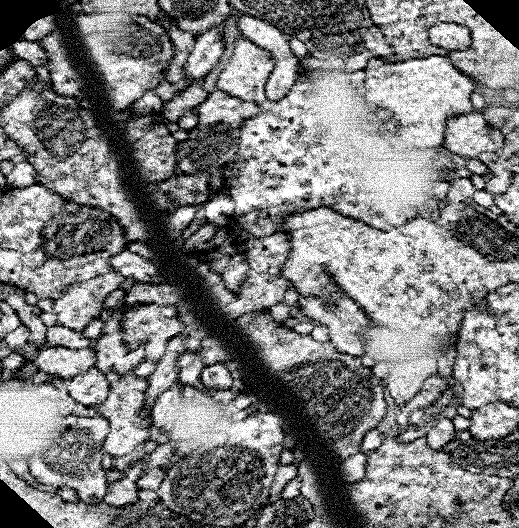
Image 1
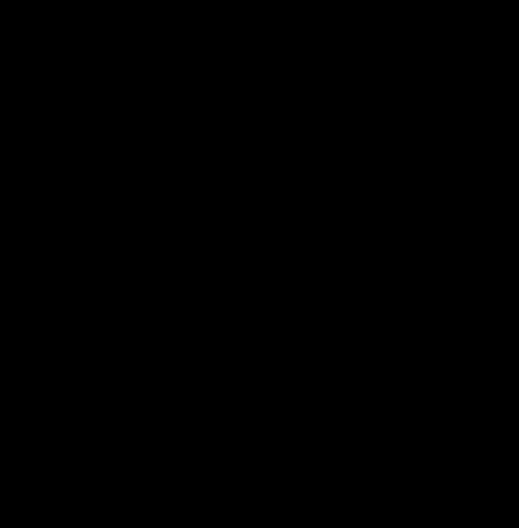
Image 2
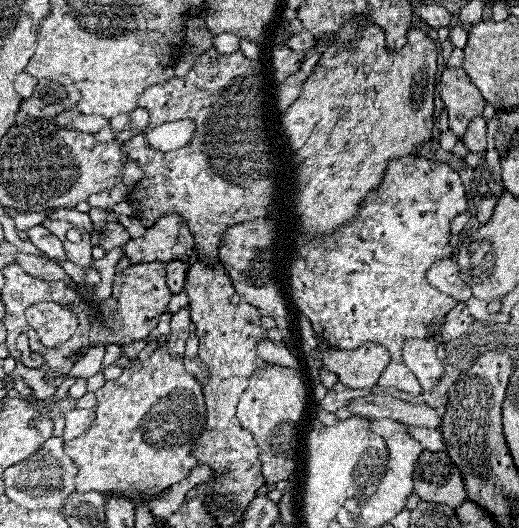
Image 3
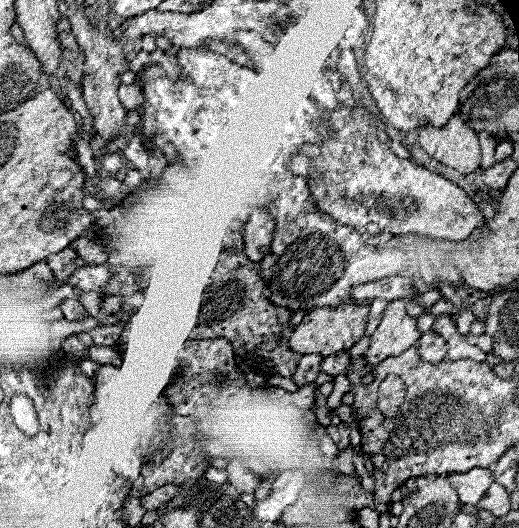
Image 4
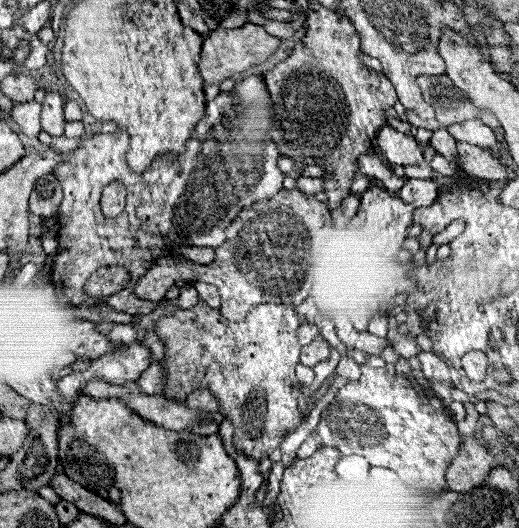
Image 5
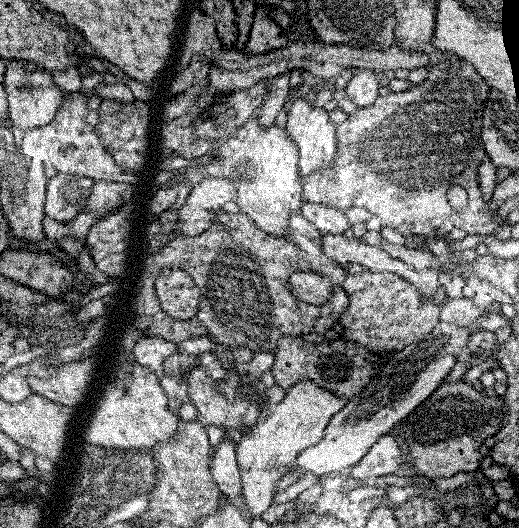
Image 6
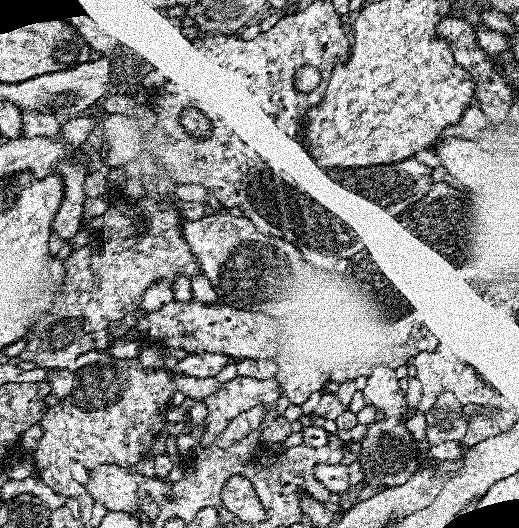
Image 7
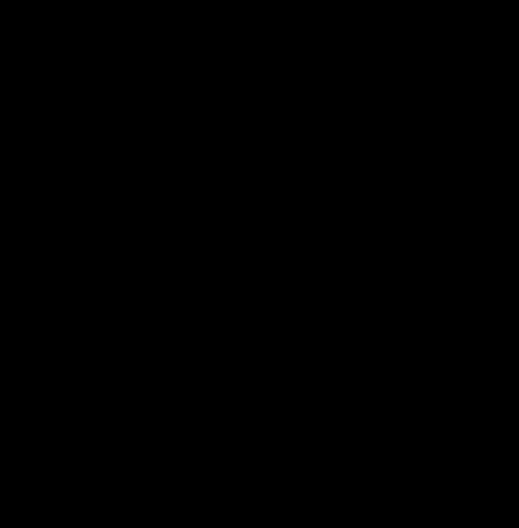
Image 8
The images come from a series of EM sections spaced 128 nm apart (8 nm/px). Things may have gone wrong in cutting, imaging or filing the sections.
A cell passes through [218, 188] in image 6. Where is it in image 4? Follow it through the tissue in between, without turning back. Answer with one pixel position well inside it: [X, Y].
[393, 288]

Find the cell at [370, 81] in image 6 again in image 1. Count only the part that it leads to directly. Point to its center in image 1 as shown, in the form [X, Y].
[217, 376]

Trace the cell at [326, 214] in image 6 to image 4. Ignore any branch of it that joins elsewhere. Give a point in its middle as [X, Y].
[334, 366]

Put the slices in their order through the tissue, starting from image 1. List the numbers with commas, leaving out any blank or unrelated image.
1, 3, 7, 5, 4, 6

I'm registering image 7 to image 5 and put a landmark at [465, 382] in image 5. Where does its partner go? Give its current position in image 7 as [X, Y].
[163, 486]

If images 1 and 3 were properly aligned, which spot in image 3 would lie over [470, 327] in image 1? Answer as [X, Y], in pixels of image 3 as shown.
[351, 58]

